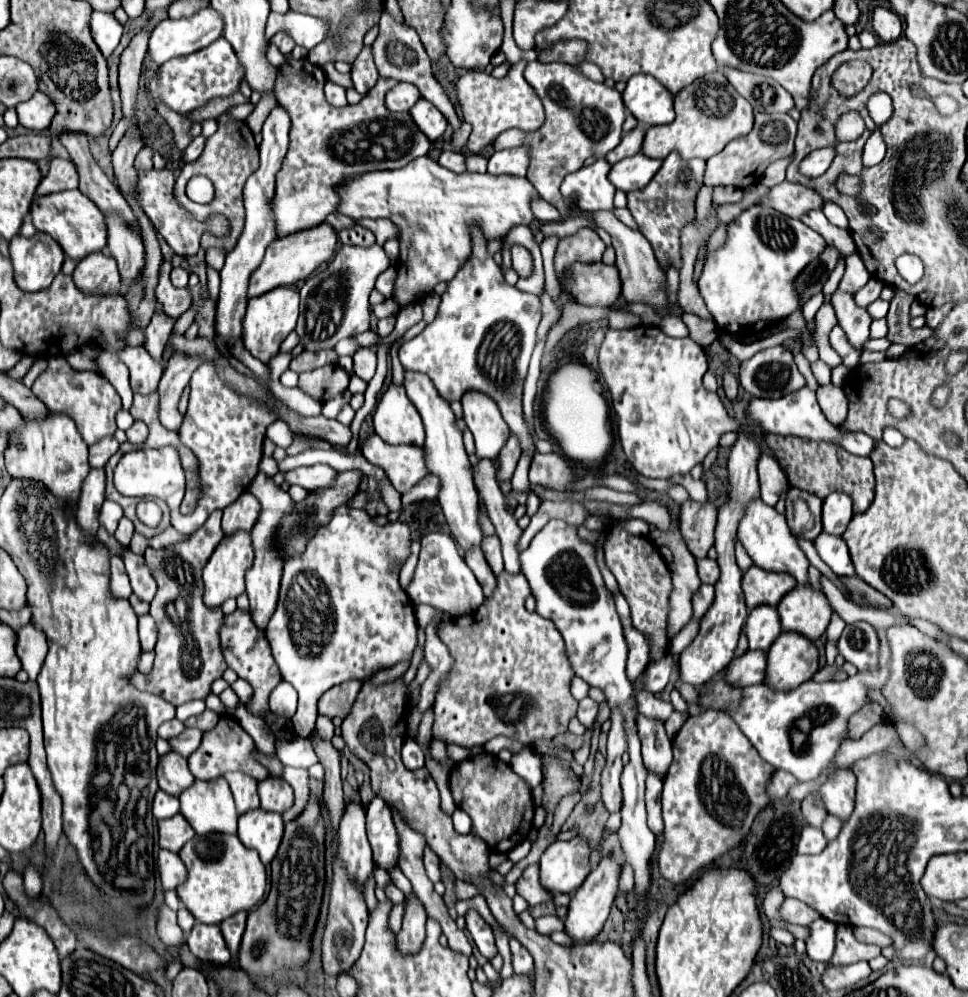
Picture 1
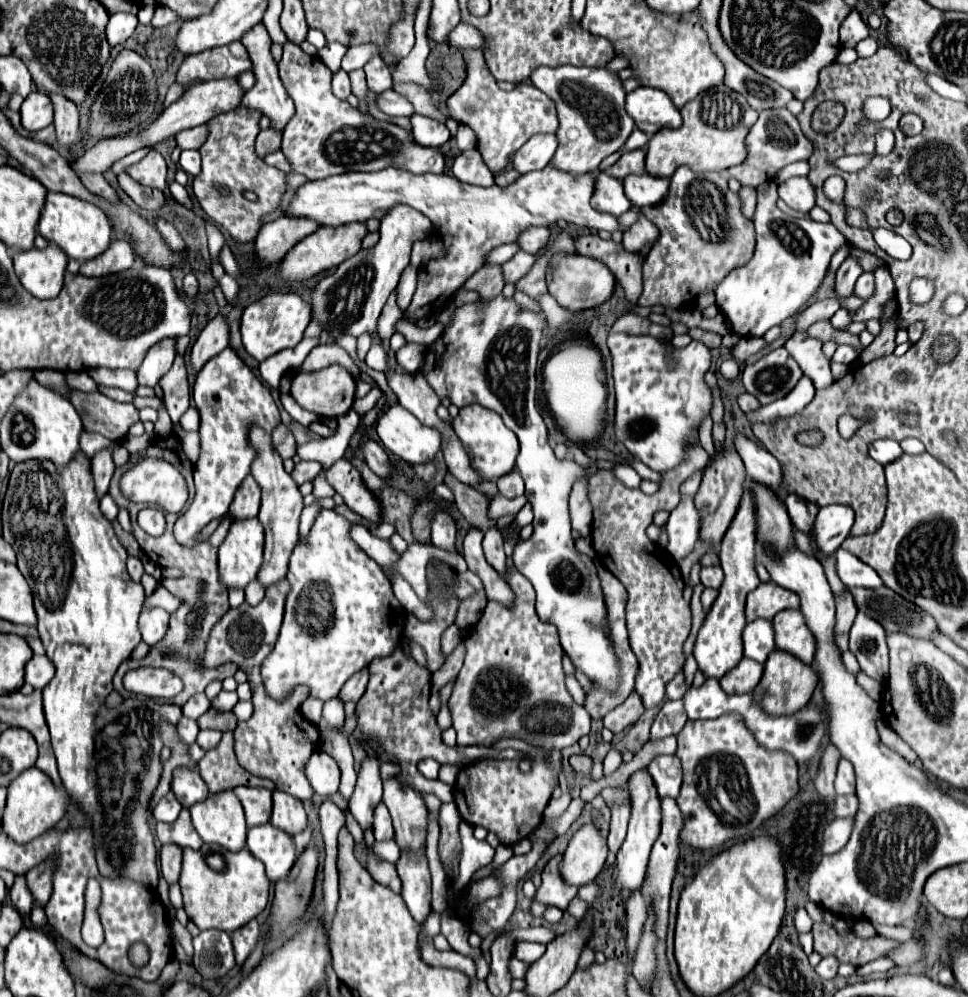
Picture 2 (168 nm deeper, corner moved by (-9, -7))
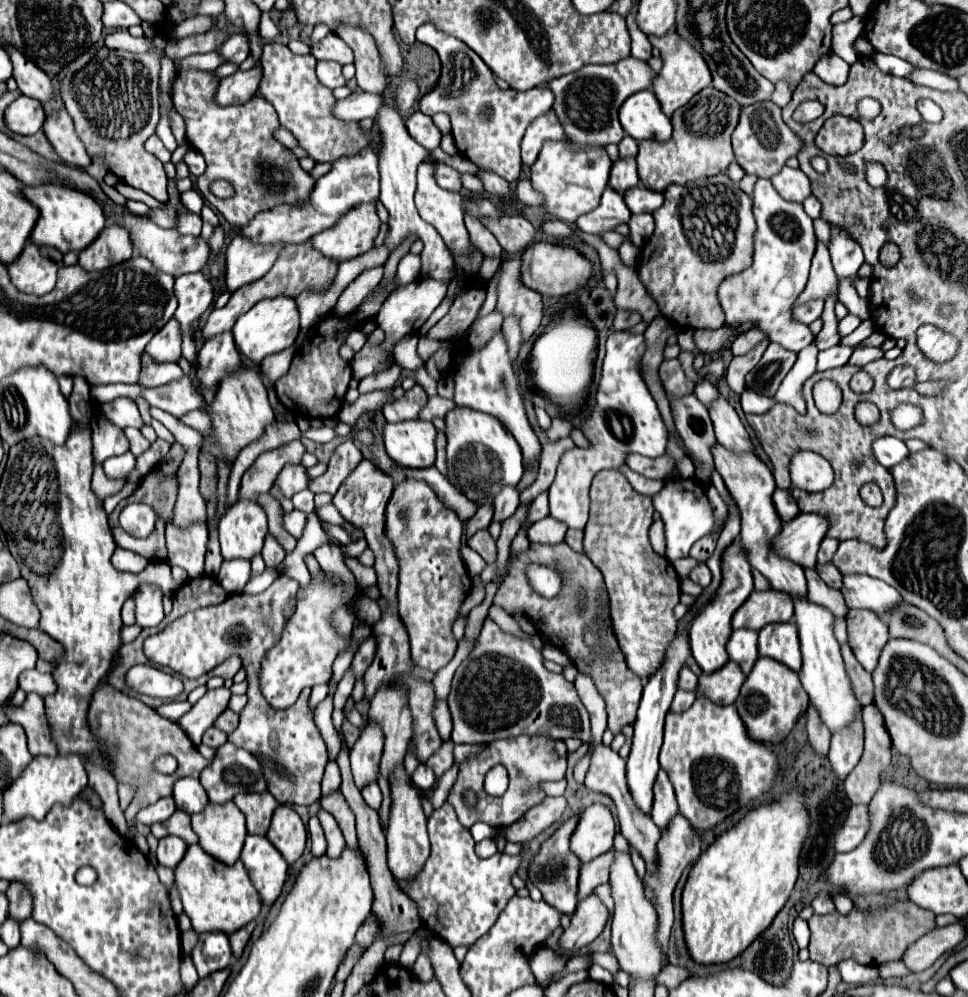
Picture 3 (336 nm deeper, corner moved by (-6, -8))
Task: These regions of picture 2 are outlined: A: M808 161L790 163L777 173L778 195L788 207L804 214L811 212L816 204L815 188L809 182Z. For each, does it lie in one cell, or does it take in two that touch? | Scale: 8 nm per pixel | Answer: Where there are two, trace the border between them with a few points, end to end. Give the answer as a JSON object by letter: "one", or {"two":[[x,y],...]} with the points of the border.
{"A":{"two":[[807,176],[790,176],[778,184]]}}

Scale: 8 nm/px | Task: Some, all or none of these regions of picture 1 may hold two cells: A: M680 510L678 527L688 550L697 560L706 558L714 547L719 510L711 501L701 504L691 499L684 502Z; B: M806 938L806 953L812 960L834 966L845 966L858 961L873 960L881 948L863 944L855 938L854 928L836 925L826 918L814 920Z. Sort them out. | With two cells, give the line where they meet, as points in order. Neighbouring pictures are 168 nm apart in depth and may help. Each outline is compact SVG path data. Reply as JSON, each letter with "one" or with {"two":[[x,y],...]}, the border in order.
{"A":"one","B":{"two":[[837,925],[834,948],[828,963]]}}

